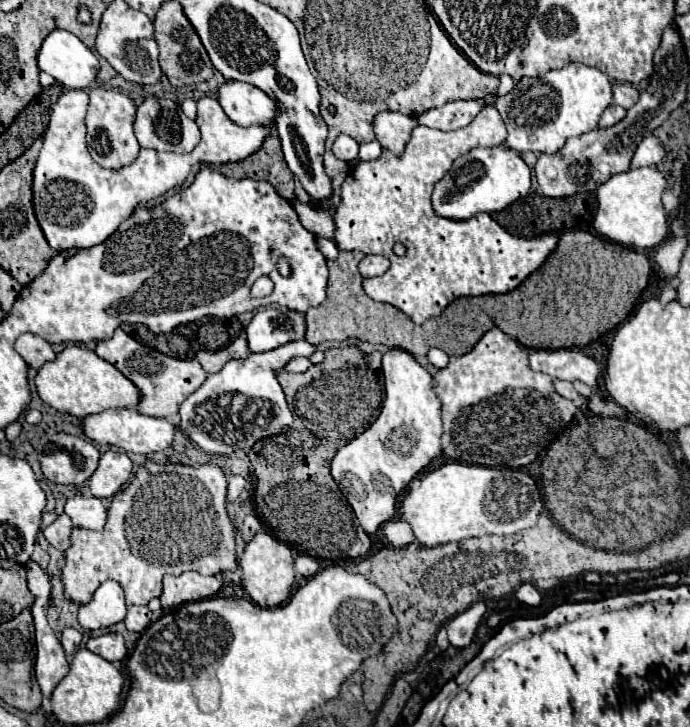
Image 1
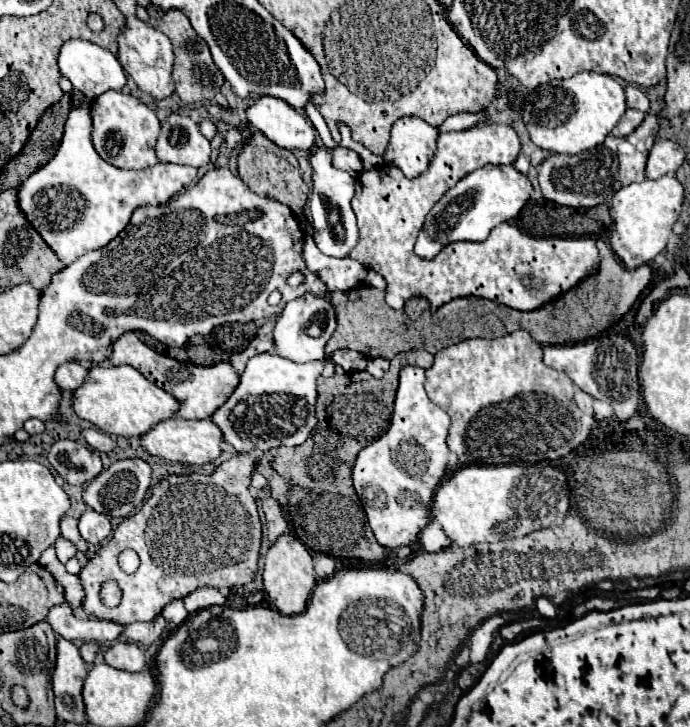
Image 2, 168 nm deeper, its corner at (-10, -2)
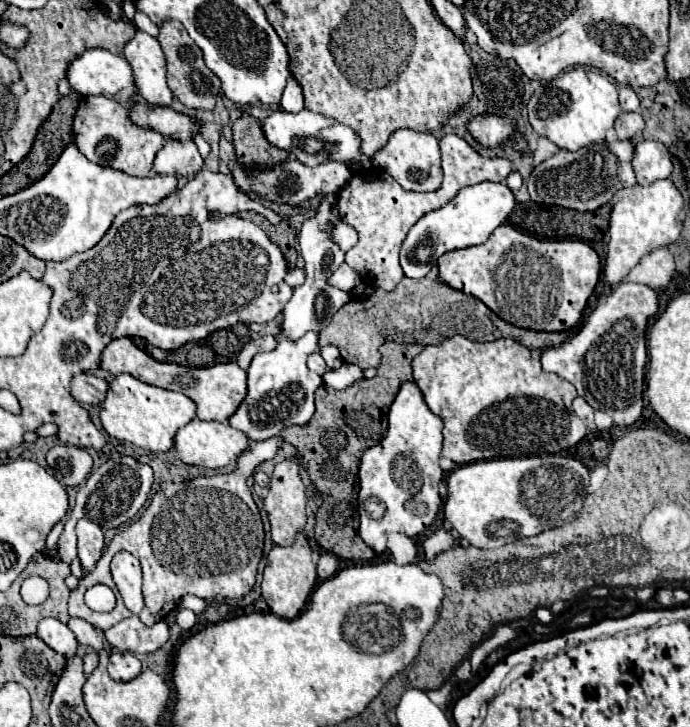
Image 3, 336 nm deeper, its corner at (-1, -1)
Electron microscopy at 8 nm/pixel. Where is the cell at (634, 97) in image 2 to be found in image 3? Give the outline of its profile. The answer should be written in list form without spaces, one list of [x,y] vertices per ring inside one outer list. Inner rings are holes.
[[[619,87],[619,103],[623,111],[639,111],[639,97],[631,87]]]

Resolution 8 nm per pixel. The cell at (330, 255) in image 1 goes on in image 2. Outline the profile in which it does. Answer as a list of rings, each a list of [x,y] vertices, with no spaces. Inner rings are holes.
[[[306,236],[304,260],[308,268],[324,280],[324,284],[328,286],[328,292],[350,290],[354,286],[364,284],[366,280],[368,270],[358,260],[352,260],[352,258],[338,260],[334,256],[326,256],[324,252],[318,250],[312,236]]]

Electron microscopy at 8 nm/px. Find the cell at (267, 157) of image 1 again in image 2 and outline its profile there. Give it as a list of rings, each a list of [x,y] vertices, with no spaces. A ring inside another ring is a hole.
[[[252,132],[252,136],[246,140],[246,144],[240,148],[238,156],[238,172],[244,184],[254,190],[260,196],[274,198],[282,204],[286,204],[296,216],[302,214],[302,208],[306,204],[308,196],[308,186],[304,184],[300,170],[298,170],[298,160],[288,148],[278,148],[272,140],[262,136],[262,132]]]

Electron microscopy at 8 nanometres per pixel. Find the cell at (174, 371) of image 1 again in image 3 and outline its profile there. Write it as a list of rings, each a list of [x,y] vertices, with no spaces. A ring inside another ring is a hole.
[[[115,339],[111,341],[101,355],[101,369],[111,375],[127,373],[143,383],[179,391],[187,395],[197,405],[197,417],[203,421],[229,421],[229,415],[237,411],[247,395],[247,371],[237,367],[237,363],[221,363],[213,367],[183,367],[175,363],[159,363],[141,349],[137,349],[131,339]]]

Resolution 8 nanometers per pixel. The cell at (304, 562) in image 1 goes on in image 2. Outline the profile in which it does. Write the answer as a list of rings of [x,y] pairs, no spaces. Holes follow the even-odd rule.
[[[318,556],[314,562],[314,570],[316,570],[318,580],[330,578],[334,574],[334,560],[330,556]]]

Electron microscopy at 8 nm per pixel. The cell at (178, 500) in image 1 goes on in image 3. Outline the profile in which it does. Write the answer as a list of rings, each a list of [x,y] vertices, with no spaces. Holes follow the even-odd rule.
[[[273,437],[249,447],[241,453],[237,469],[233,473],[197,477],[189,481],[187,487],[163,483],[161,491],[153,495],[141,519],[133,521],[113,537],[95,569],[79,581],[79,587],[75,591],[71,591],[69,617],[85,619],[101,631],[107,631],[121,619],[131,617],[131,611],[127,611],[109,571],[111,557],[119,551],[129,551],[141,561],[145,609],[139,613],[139,619],[145,625],[153,625],[165,619],[177,607],[183,595],[195,595],[205,601],[213,601],[217,597],[237,599],[249,595],[255,585],[259,561],[263,557],[265,531],[259,509],[245,481],[253,475],[259,463],[277,455],[281,441],[283,437]],[[99,583],[111,587],[117,597],[117,605],[109,613],[95,613],[83,601],[85,591]]]

